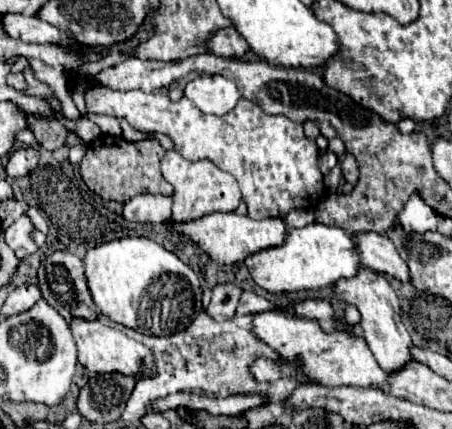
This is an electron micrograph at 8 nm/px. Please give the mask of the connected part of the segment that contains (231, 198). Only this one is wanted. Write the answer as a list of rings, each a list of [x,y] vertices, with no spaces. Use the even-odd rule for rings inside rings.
[[[168,150],[162,160],[162,176],[174,186],[172,220],[186,222],[212,212],[234,212],[240,204],[240,188],[232,174],[220,170],[210,160],[190,162],[184,160],[176,150]]]

